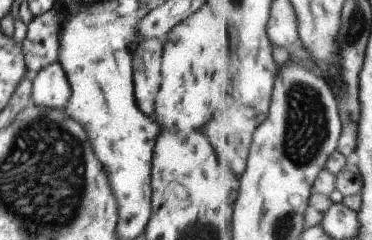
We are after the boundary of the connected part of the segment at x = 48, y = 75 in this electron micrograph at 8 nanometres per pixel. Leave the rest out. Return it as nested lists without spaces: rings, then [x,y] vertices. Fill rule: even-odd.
[[[58,61],[40,68],[31,79],[31,102],[50,109],[66,106],[71,89]]]

